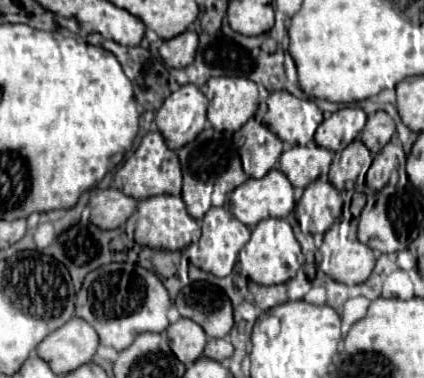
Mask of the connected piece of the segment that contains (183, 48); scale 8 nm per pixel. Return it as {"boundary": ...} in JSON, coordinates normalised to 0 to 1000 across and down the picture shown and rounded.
{"boundary":[[[441,79],[403,106],[384,106],[384,116],[375,122],[375,143],[394,175],[436,180],[460,159],[465,122],[469,122],[469,90]]]}

